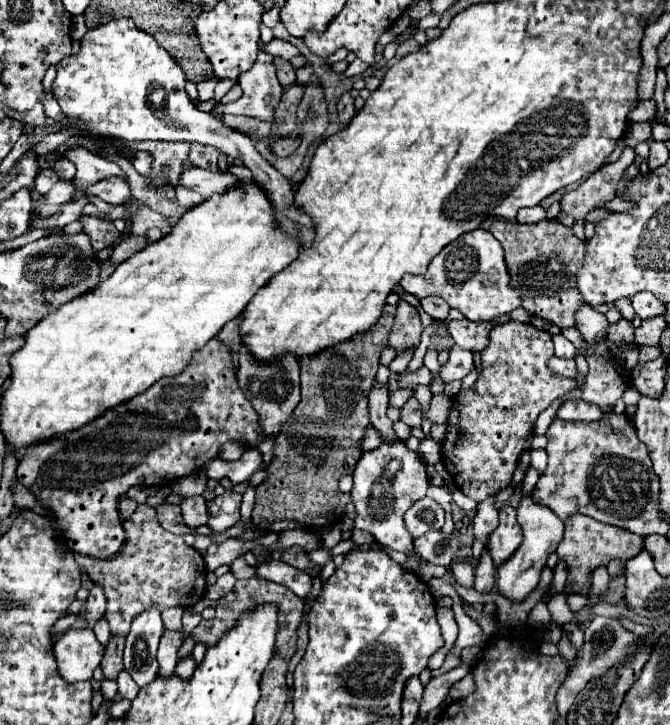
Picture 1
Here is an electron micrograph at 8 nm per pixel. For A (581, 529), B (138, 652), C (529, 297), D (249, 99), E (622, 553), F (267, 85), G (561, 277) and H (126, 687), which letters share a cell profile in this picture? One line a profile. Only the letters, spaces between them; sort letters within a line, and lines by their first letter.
A E
B
C G
D F
H

